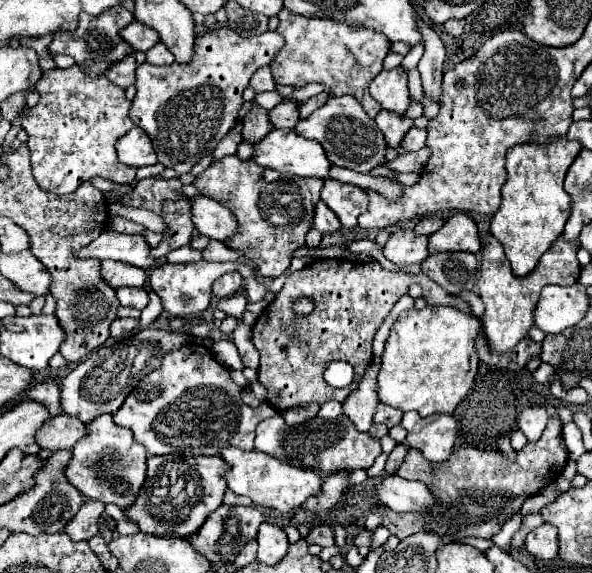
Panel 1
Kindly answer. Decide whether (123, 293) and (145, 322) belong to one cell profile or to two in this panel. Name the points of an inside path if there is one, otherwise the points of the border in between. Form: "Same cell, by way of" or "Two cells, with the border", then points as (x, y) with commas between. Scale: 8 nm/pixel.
Two cells, with the border (141, 311), (144, 310), (144, 308), (146, 308), (146, 306), (149, 303), (149, 294), (147, 291), (148, 288)

